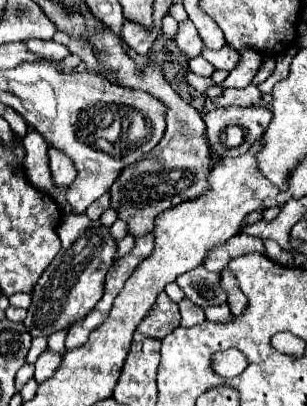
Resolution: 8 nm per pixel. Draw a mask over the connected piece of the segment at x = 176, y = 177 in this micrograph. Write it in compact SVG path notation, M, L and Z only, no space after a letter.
M108 27L92 31L90 41L94 49L100 51L96 55L100 59L100 65L104 69L112 69L112 83L130 89L142 89L160 99L168 107L166 133L162 141L142 161L132 163L132 167L126 167L126 171L122 171L122 175L110 187L112 207L118 209L120 219L124 219L130 225L130 233L142 237L154 229L154 221L164 209L202 197L210 189L208 173L212 169L212 153L206 139L206 125L200 113L178 97L178 93L170 87L170 83L164 79L162 71L154 63L150 63L148 69L144 69L144 73L138 75L134 61L124 53L118 37Z

